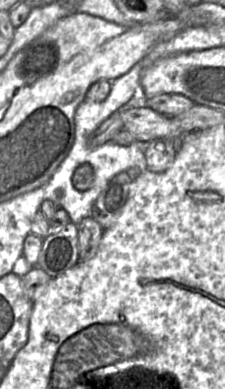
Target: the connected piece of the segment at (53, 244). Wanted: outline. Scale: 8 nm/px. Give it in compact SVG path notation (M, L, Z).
M68 223L56 233L48 235L38 260L38 267L49 276L56 278L74 267L79 259L77 225Z

